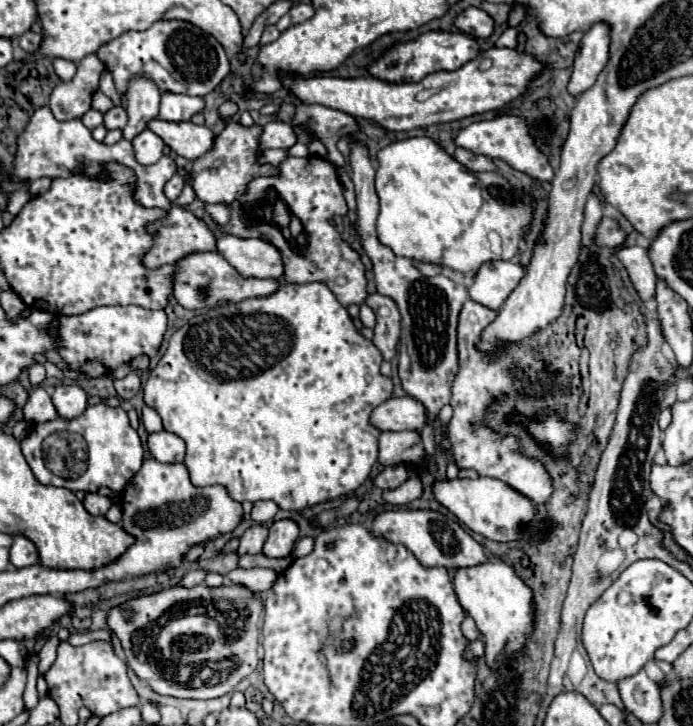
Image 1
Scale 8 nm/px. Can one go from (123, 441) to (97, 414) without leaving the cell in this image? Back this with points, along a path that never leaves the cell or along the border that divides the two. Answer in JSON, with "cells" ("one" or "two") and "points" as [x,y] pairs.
{"cells":"one","points":[[104,432]]}

